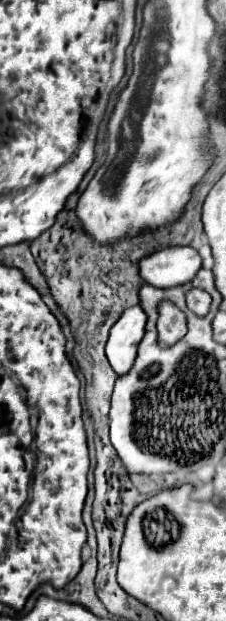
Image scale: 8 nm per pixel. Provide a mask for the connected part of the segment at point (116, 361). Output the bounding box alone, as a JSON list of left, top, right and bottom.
[107,305,147,375]

